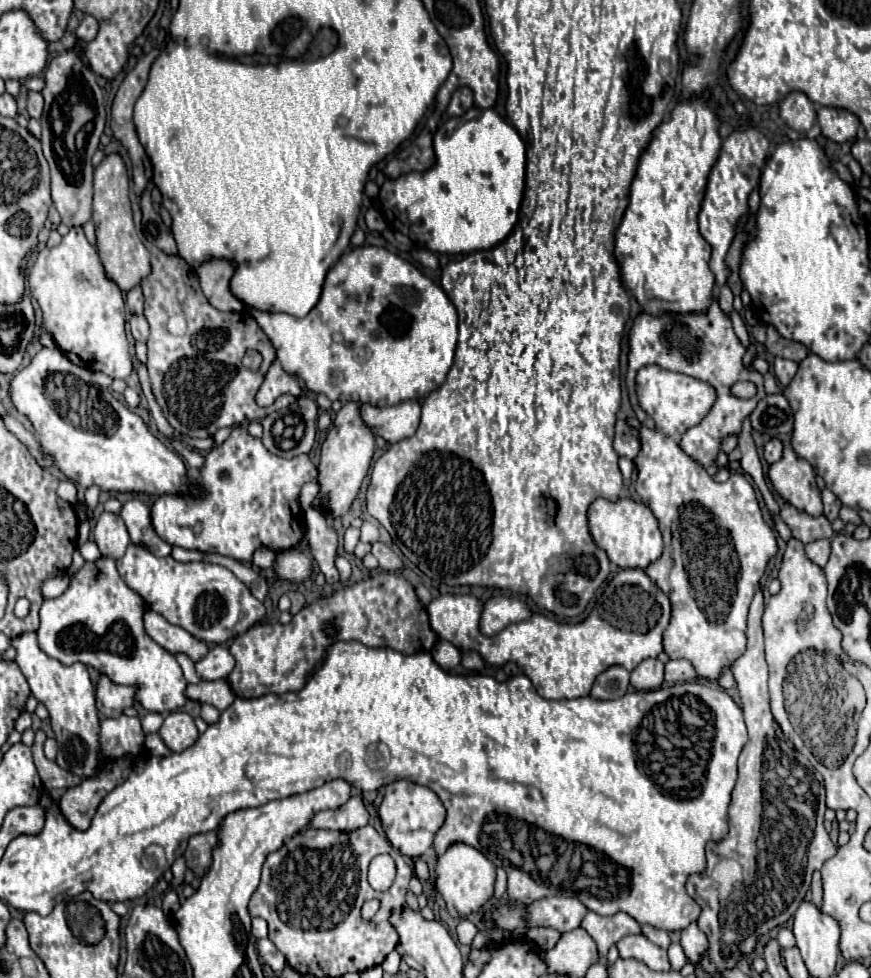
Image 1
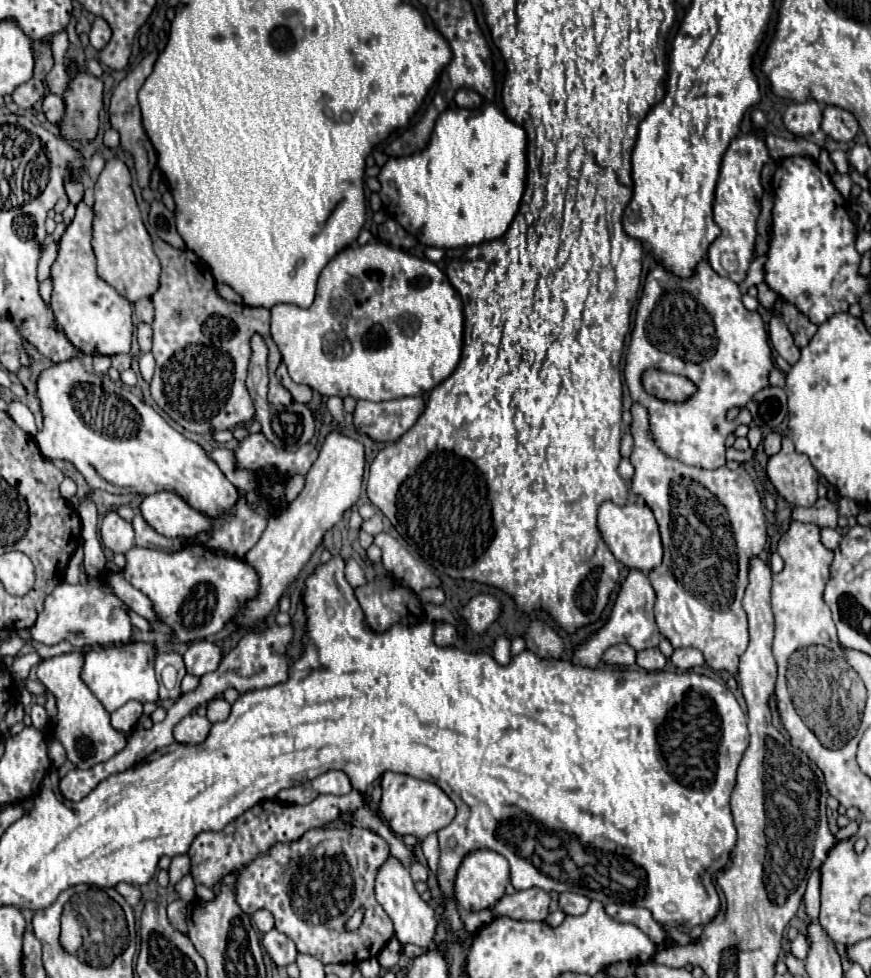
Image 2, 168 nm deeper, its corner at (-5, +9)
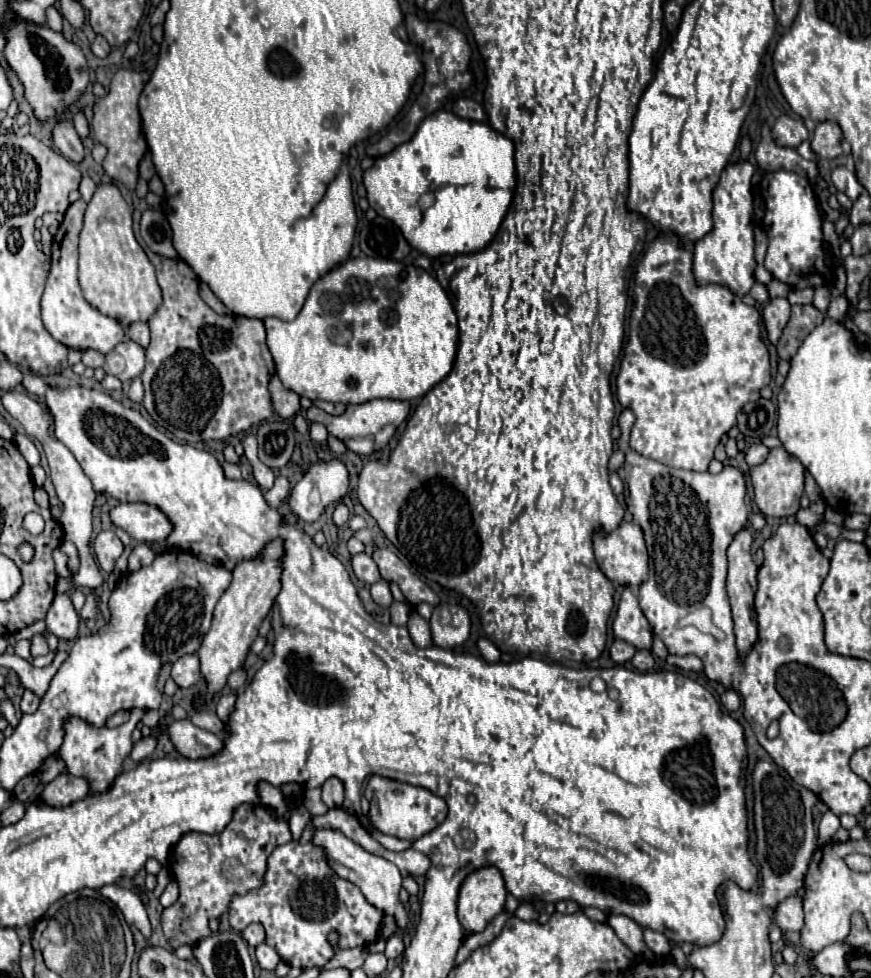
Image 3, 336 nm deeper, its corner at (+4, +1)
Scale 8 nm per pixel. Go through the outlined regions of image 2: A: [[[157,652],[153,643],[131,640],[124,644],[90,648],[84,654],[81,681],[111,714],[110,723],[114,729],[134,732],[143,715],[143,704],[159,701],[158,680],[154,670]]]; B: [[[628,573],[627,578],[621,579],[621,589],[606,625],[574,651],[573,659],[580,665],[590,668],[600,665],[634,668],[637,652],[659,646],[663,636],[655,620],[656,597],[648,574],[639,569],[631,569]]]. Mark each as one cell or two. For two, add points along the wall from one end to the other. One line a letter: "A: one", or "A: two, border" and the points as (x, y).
A: two, border (142, 704), (138, 700), (127, 700), (110, 713)
B: two, border (638, 651), (627, 642), (612, 644), (601, 656), (601, 664)

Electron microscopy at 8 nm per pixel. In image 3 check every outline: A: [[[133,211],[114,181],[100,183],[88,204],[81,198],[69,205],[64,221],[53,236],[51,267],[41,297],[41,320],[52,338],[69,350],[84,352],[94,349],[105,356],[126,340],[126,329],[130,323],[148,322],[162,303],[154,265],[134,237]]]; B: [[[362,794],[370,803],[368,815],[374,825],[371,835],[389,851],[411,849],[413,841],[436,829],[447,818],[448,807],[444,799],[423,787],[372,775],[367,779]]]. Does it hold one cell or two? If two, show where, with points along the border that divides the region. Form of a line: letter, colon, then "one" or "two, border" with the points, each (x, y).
A: two, border (87, 204), (78, 233), (79, 286), (82, 295), (95, 308), (112, 316), (125, 329)
B: two, border (374, 829), (397, 838), (407, 839), (411, 842)

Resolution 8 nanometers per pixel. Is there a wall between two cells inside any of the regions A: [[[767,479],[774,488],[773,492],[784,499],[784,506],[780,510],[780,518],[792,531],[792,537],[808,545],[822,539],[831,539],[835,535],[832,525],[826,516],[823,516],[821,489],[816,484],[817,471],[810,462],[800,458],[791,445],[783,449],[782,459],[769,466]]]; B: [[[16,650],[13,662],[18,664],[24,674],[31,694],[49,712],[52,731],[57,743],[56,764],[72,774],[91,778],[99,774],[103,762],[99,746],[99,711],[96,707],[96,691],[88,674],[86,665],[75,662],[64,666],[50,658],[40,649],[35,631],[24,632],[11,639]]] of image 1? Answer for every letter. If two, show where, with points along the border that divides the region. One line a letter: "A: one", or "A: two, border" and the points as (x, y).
A: two, border (785, 503), (791, 503), (796, 508), (802, 509), (810, 515), (822, 515)
B: one

